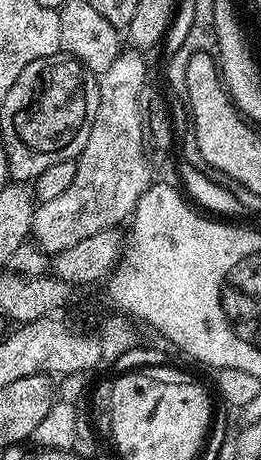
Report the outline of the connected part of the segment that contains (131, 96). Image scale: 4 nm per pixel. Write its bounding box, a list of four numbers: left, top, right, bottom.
[32,48,151,256]

